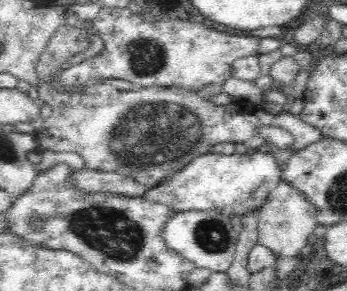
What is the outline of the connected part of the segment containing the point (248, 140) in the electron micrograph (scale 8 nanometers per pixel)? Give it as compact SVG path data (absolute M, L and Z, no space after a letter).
M60 26L40 56L36 67L41 77L38 97L52 110L41 129L35 133L35 149L41 153L79 154L85 169L132 178L147 191L159 186L172 174L181 172L194 158L211 153L218 144L244 144L249 153L265 148L265 142L254 136L254 130L261 125L279 126L295 136L291 150L266 147L273 152L281 171L295 152L322 138L317 128L305 124L298 115L287 112L273 115L258 105L240 100L217 106L204 93L160 86L119 91L105 83L89 84L85 88L74 89L74 92L57 92L48 87L45 80L51 72L57 70L60 62L85 50L87 43L86 30Z

